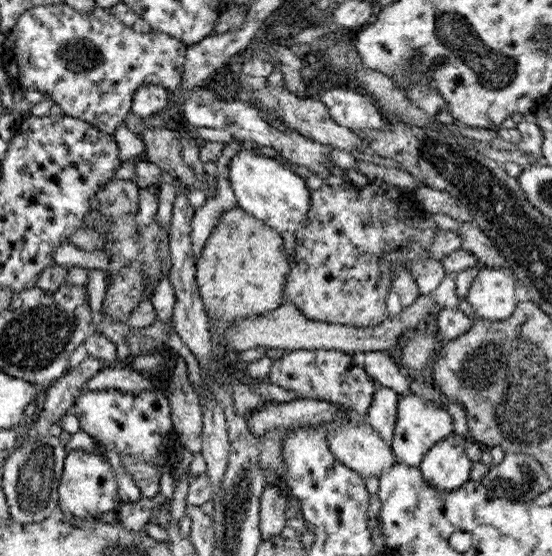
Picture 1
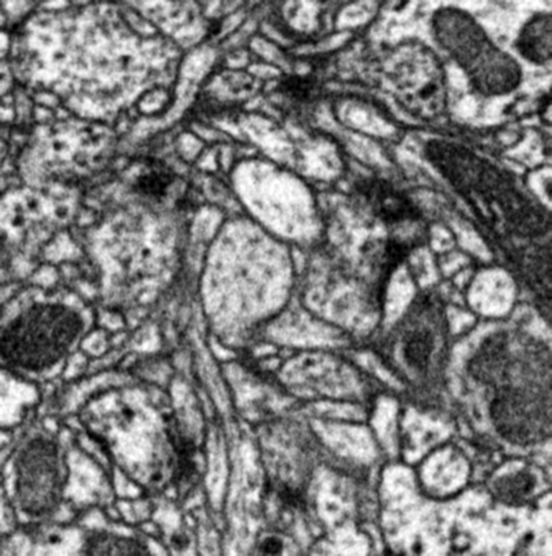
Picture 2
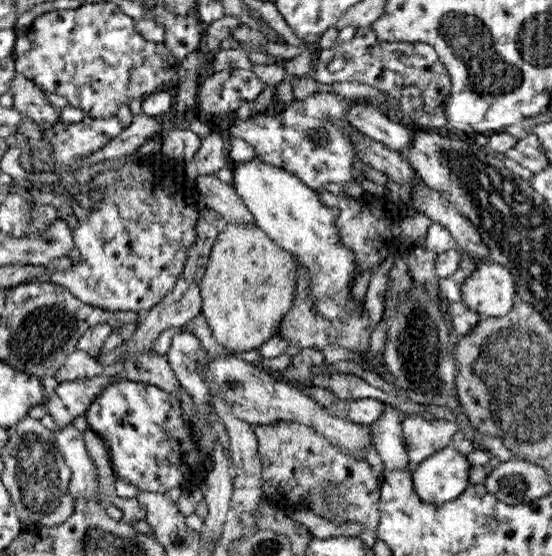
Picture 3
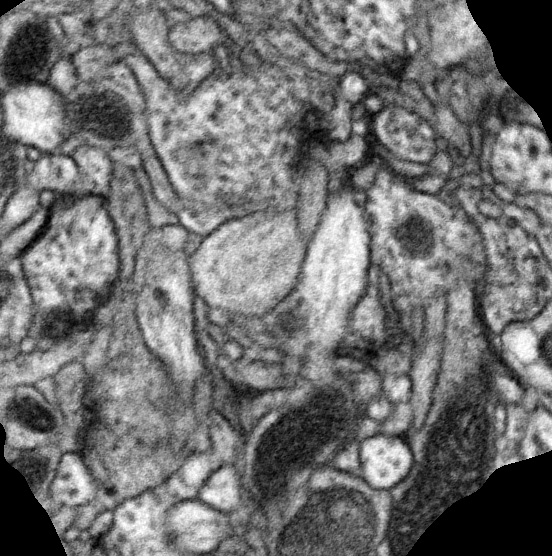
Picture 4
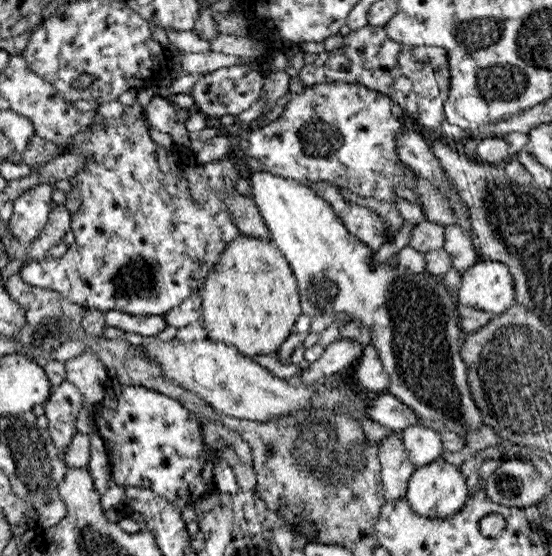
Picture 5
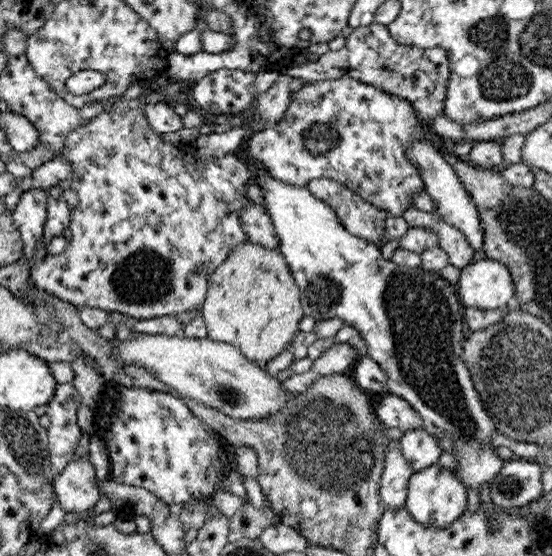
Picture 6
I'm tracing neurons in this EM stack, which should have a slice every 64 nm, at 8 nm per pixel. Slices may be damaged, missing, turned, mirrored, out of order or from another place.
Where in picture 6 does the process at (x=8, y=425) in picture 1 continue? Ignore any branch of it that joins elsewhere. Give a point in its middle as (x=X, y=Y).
(x=15, y=380)

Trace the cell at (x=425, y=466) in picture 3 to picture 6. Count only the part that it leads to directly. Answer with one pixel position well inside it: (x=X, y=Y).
(x=435, y=497)

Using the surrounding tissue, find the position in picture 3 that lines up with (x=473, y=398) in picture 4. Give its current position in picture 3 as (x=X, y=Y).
(x=485, y=180)

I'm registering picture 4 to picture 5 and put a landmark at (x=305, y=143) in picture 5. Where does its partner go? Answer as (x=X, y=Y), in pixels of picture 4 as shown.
(x=405, y=227)

